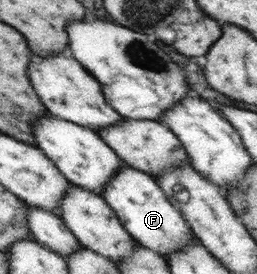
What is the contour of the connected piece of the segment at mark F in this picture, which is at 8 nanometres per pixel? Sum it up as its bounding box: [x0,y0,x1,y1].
[102,164,197,256]

